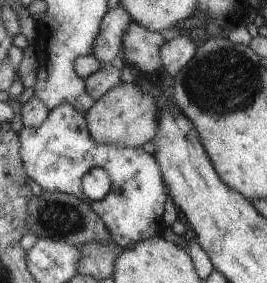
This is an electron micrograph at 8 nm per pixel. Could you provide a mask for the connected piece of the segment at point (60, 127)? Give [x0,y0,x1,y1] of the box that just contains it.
[19,103,166,247]

